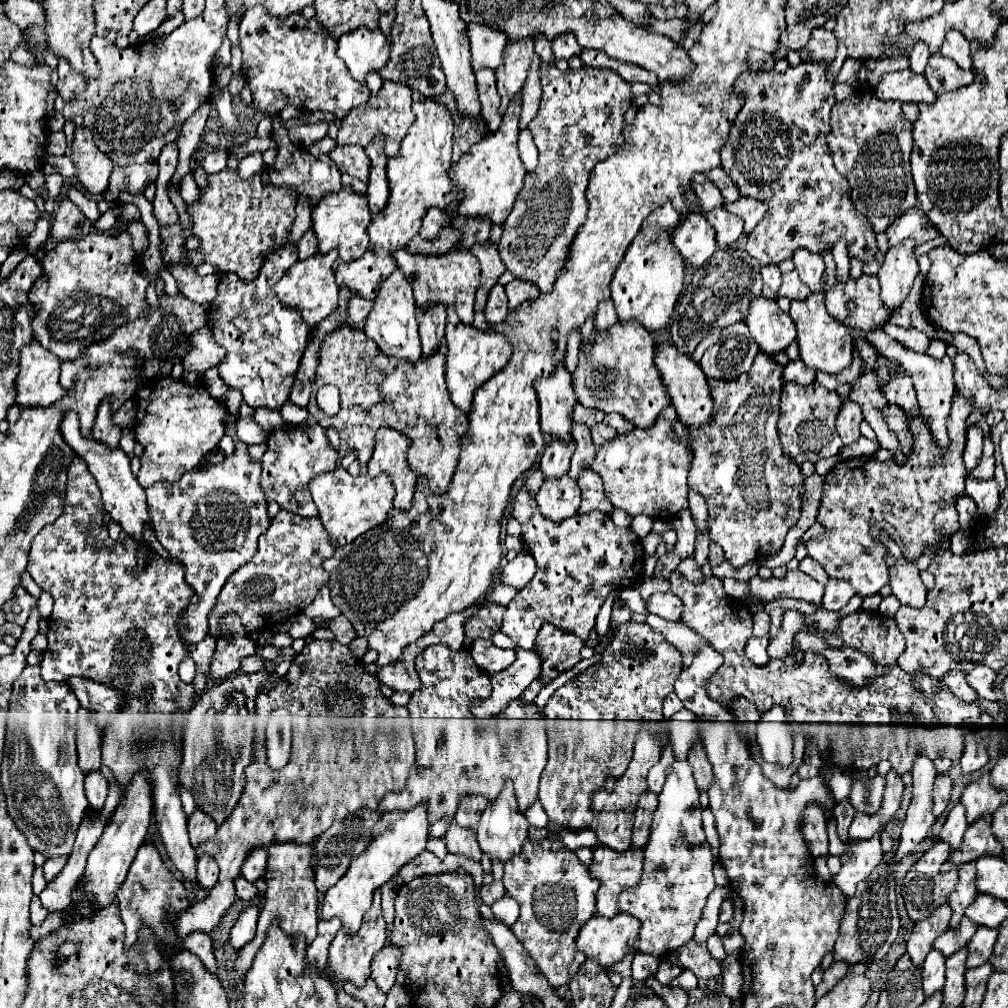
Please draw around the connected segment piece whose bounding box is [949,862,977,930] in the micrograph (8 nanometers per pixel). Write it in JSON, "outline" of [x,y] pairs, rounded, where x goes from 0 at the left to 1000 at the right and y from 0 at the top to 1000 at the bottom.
{"outline":[[[965,855],[963,857],[953,857],[953,859],[949,859],[949,863],[951,863],[951,875],[941,889],[941,899],[945,903],[945,909],[943,909],[943,915],[941,915],[943,923],[951,919],[951,913],[955,911],[957,901],[969,891],[969,881],[965,879],[965,873],[967,873]]]}

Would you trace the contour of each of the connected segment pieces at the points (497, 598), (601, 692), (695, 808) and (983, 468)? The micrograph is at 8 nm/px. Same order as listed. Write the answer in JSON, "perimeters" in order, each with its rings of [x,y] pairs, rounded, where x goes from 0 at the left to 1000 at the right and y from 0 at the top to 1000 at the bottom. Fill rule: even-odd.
{"perimeters":[[[[493,579],[483,591],[481,591],[481,595],[477,595],[475,599],[473,599],[473,605],[479,601],[479,599],[499,599],[499,601],[503,601],[509,593],[511,593],[511,589],[513,589],[513,585],[511,583],[507,583],[507,581],[501,581],[501,579]]],[[[620,617],[614,619],[610,635],[598,647],[598,655],[588,661],[588,667],[576,667],[563,679],[551,685],[541,700],[541,712],[570,712],[570,714],[658,714],[656,698],[668,687],[668,679],[676,667],[676,649],[644,619]]],[[[670,754],[662,764],[662,774],[654,788],[654,802],[648,810],[644,837],[638,843],[640,863],[636,877],[618,883],[614,889],[614,901],[636,915],[634,942],[660,950],[688,931],[701,889],[709,881],[707,847],[695,819],[693,786],[682,754]]],[[[979,431],[977,433],[977,444],[975,444],[975,456],[973,460],[959,468],[961,472],[967,472],[969,476],[983,476],[985,474],[985,464],[987,464],[987,454],[985,454],[985,438],[983,438],[983,433]]]]}

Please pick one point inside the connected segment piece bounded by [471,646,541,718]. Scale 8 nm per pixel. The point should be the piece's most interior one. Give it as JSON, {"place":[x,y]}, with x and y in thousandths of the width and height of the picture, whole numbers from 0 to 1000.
{"place":[503,680]}

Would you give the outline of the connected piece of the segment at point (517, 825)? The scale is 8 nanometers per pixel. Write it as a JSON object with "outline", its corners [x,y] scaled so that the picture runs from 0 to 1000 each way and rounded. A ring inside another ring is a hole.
{"outline":[[[503,774],[495,792],[485,796],[483,802],[479,804],[479,810],[477,810],[475,819],[473,819],[475,839],[483,849],[495,851],[497,855],[503,855],[505,851],[509,851],[517,845],[517,839],[523,833],[523,821],[525,821],[525,817],[523,817],[521,810],[513,804],[513,792],[511,792],[511,786],[509,786],[509,776]]]}

